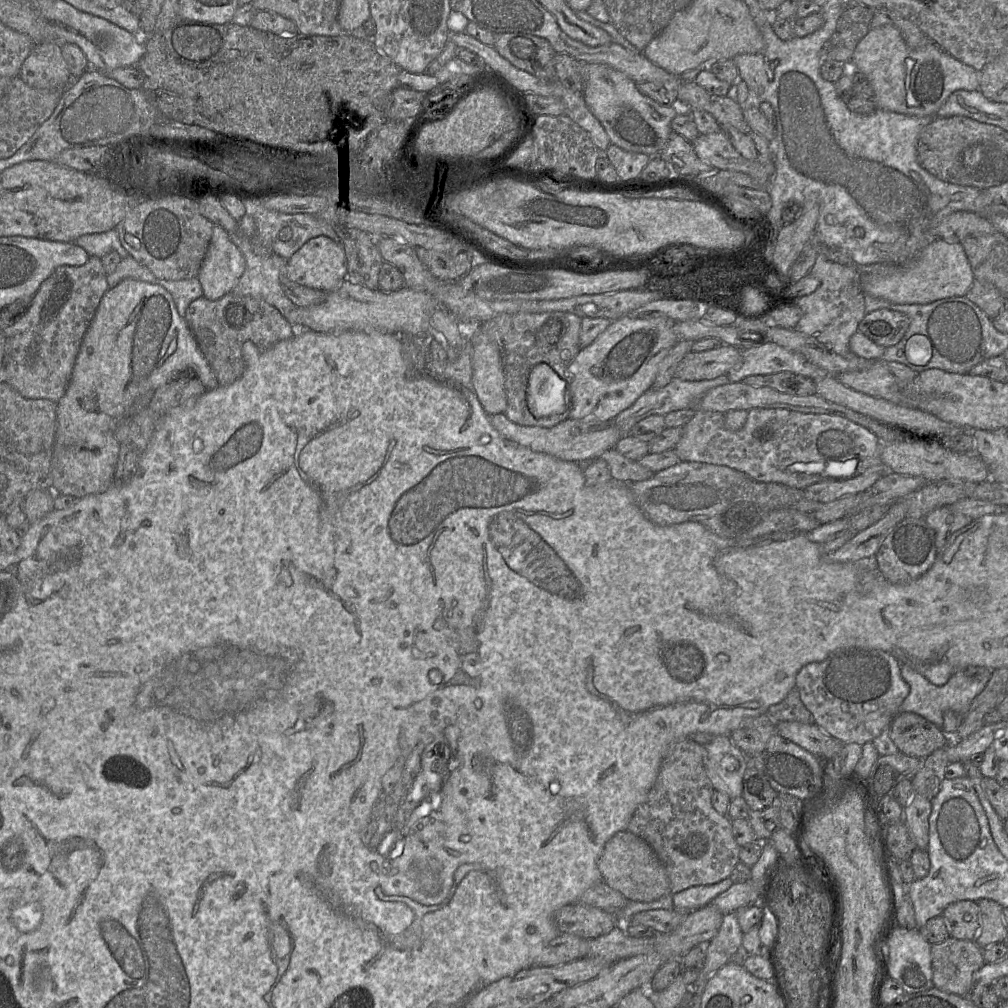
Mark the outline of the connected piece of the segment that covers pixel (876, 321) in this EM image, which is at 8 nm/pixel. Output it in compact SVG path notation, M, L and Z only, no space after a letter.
M878 309L865 314L858 331L877 345L887 348L900 342L908 327L909 319L906 315L889 309Z

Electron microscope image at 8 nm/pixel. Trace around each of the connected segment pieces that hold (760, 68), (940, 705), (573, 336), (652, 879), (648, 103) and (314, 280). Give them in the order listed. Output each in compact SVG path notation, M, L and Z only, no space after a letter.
M740 54L732 58L738 78L745 81L749 90L761 95L768 85L766 62L762 54Z
M907 664L901 665L901 676L909 684L910 691L908 696L903 700L900 711L917 713L939 728L942 728L945 711L952 710L959 716L966 715L973 699L985 688L984 683L968 677L964 670L955 672L943 685L934 685L912 666Z
M569 312L500 314L481 324L481 332L487 334L499 347L505 376L504 388L507 407L504 415L522 426L552 427L566 418L566 413L535 418L527 406L527 387L531 370L537 364L549 365L567 382L567 368L580 352L580 329L582 318Z
M627 830L616 833L607 841L598 868L602 881L628 900L652 902L671 894L667 871L654 850L642 838Z
M583 63L583 98L597 118L611 144L623 150L659 156L674 133L671 122L679 113L679 106L664 106L643 95L636 83L622 72L605 64Z
M326 236L312 238L285 262L284 274L302 286L331 292L346 279L344 248Z

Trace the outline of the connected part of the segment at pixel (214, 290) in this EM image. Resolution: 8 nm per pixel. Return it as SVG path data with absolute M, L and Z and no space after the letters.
M214 225L207 253L198 272L203 296L217 300L232 291L245 271L241 250L231 241L229 233Z

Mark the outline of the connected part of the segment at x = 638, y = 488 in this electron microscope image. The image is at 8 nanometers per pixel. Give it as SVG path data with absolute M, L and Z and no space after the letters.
M681 461L674 466L654 473L647 480L627 484L629 484L637 506L648 520L659 526L670 526L687 521L707 521L707 519L725 512L734 496L736 487L745 478L746 474L724 465Z

